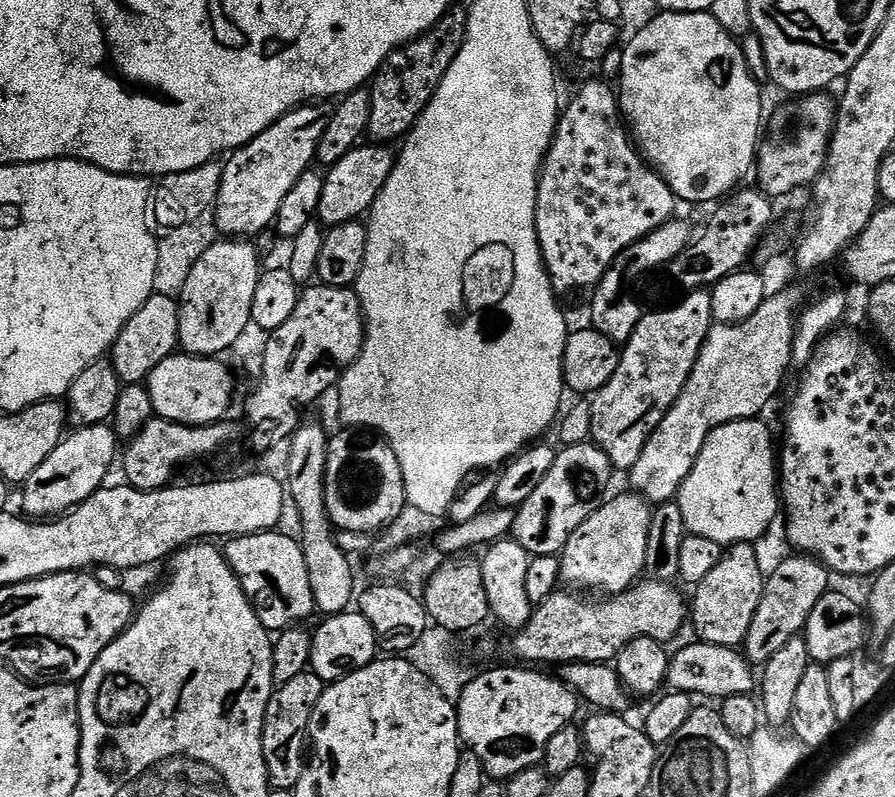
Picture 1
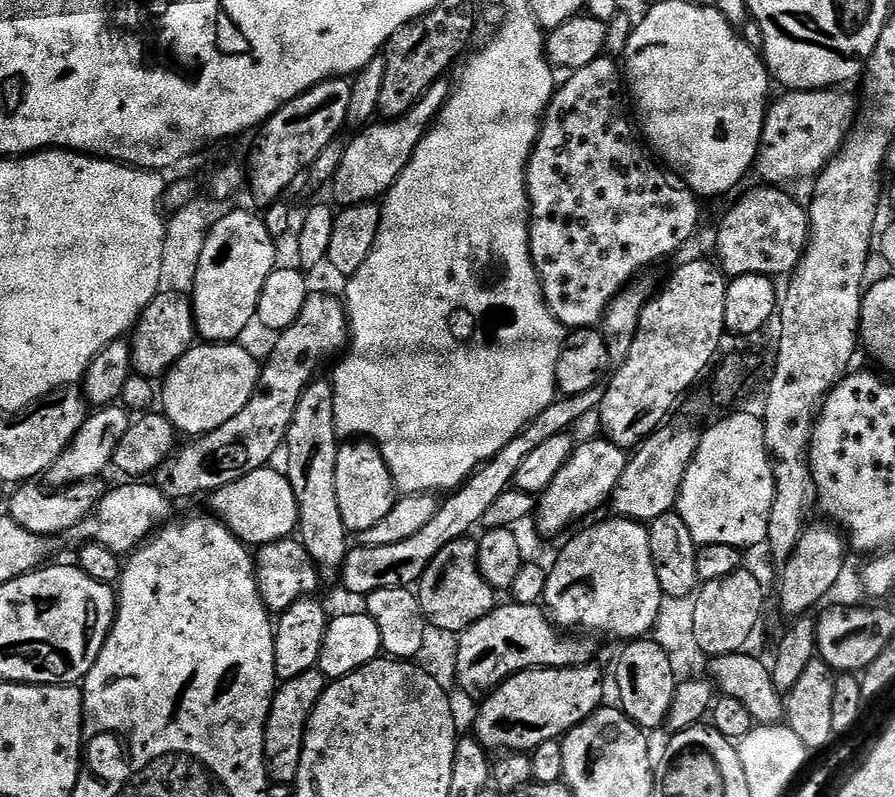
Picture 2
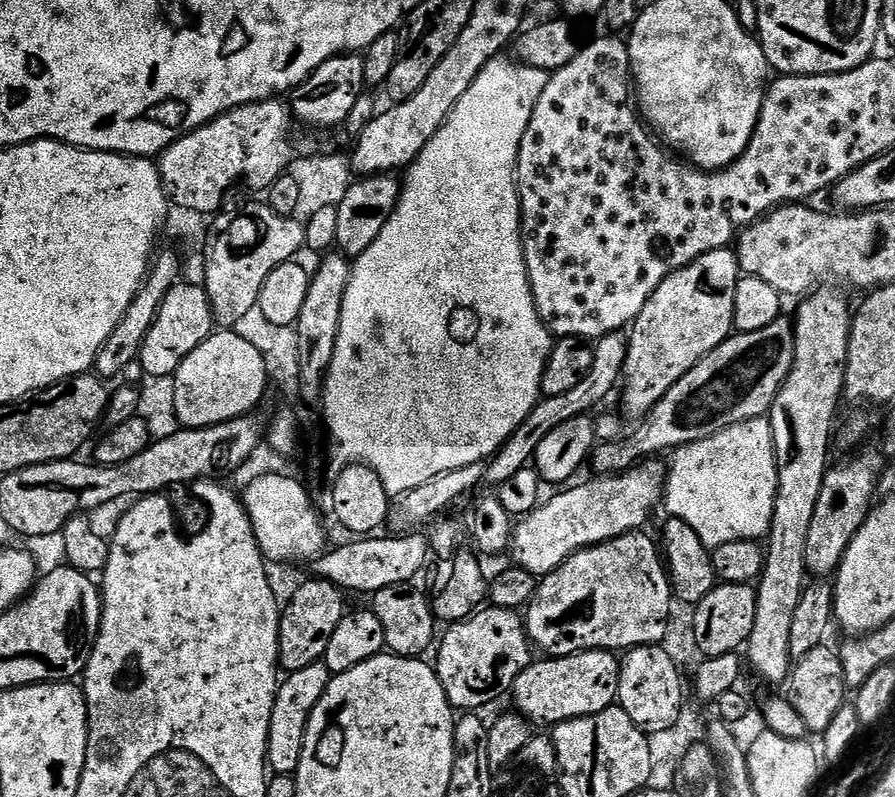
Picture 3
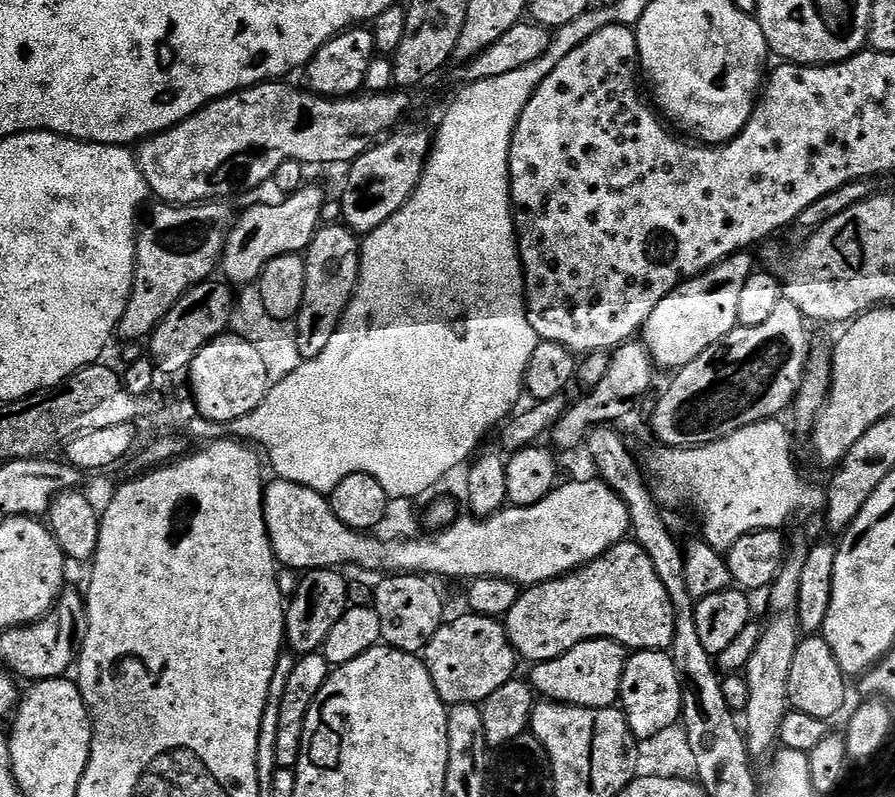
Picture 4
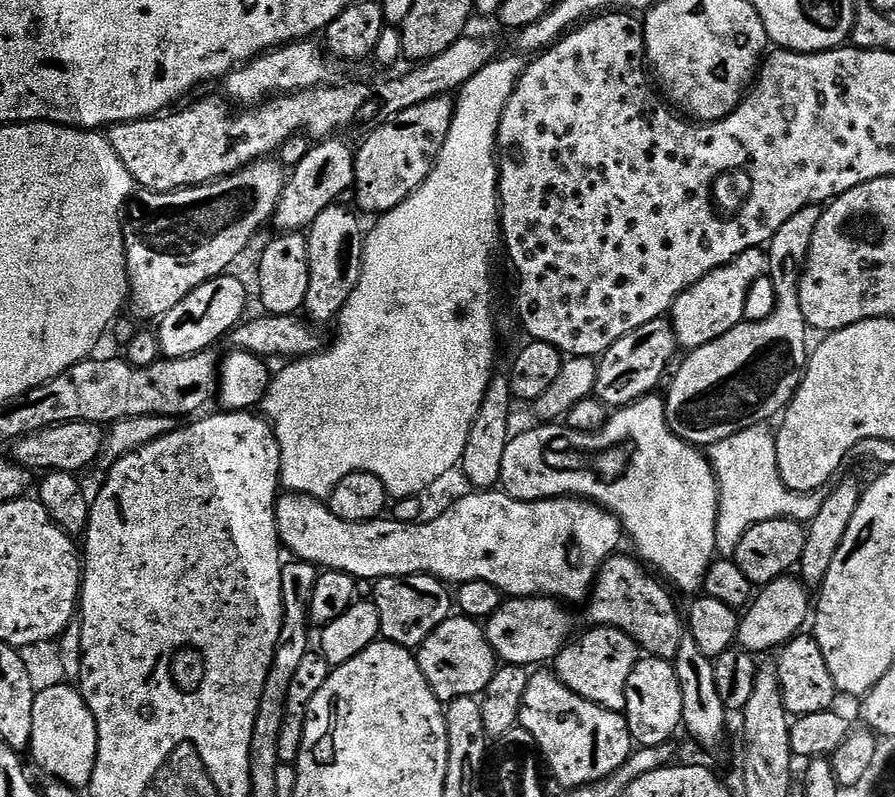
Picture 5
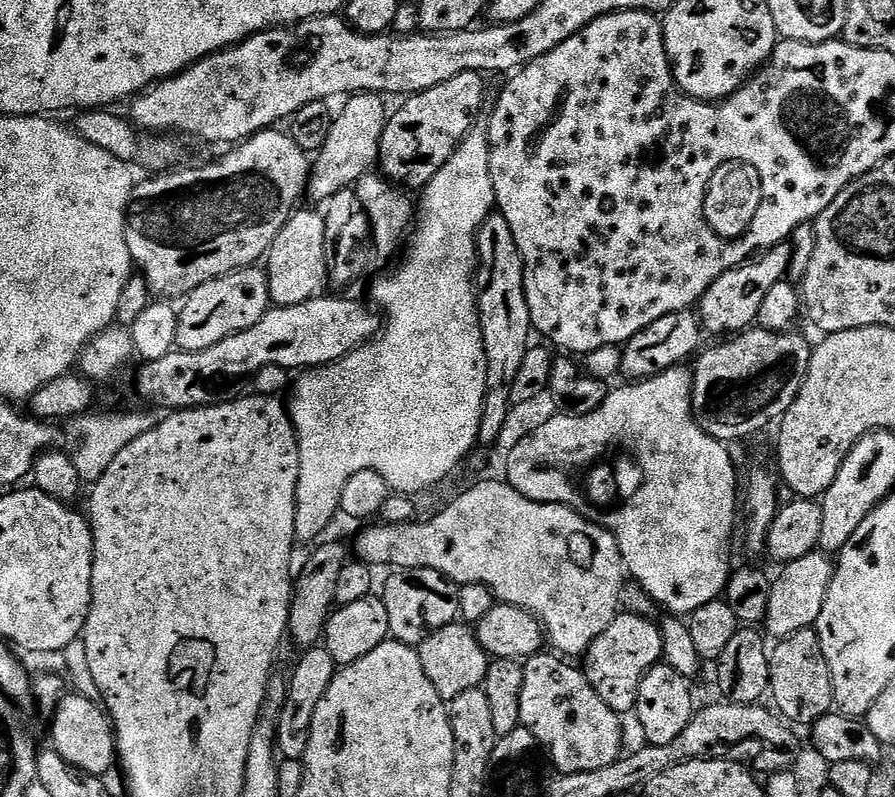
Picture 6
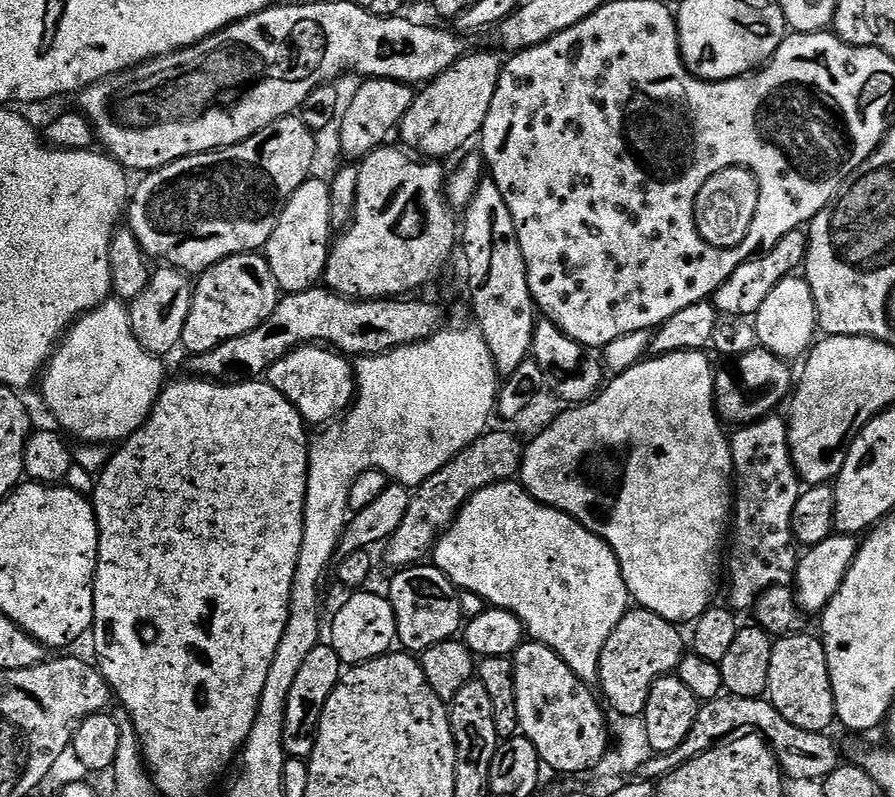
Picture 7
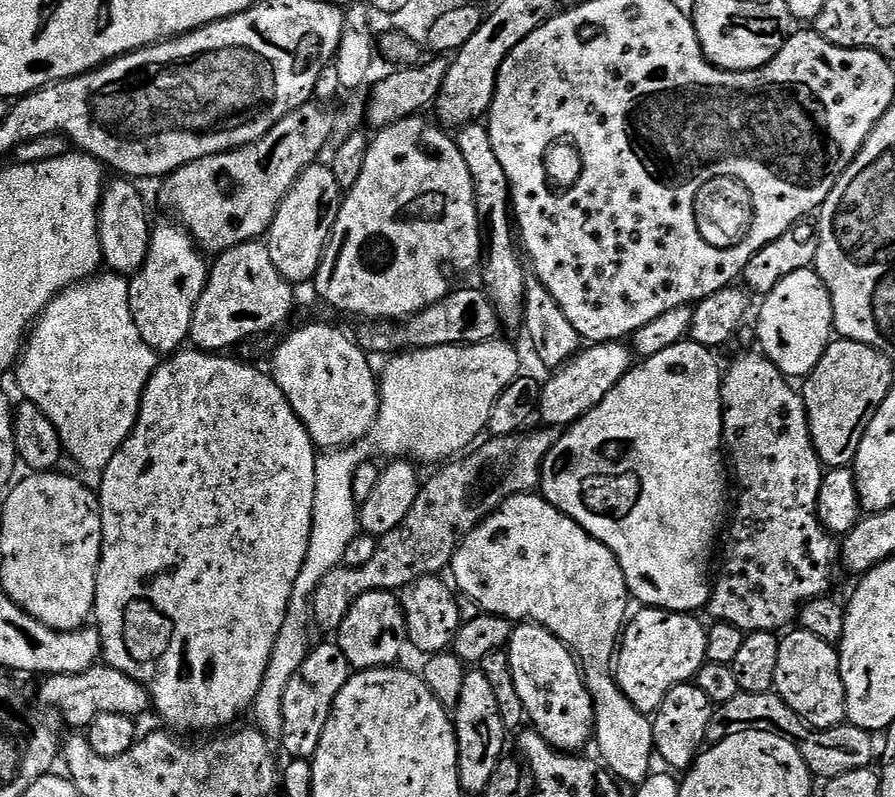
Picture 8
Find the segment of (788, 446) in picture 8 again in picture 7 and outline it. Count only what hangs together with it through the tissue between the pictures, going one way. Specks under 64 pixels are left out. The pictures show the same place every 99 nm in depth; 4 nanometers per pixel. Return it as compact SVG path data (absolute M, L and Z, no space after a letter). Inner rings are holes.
M769 414L752 424L739 425L731 433L730 443L734 473L734 527L726 552L727 603L737 613L743 614L747 608L748 611L755 609L756 599L766 590L793 583L798 545L792 534L792 515L800 501L802 481L792 465L788 426L783 415Z

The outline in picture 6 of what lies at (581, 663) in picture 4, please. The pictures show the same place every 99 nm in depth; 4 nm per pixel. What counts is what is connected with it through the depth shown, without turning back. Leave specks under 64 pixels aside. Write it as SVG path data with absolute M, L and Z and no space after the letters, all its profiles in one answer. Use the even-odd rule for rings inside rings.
M626 612L616 615L614 622L610 622L610 626L606 626L602 634L598 634L582 660L582 671L602 702L606 702L606 706L613 708L618 714L631 713L635 709L644 675L661 663L664 655L659 623L655 619L647 620L644 616Z

